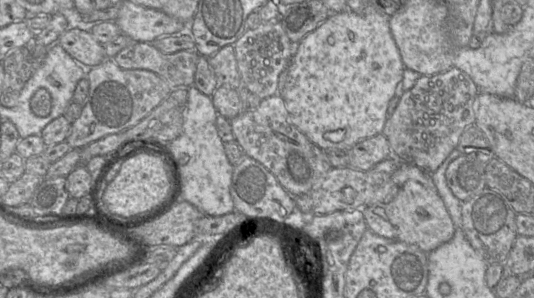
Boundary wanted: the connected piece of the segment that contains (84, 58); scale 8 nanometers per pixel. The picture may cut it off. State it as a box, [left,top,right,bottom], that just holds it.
[57,28,107,69]

